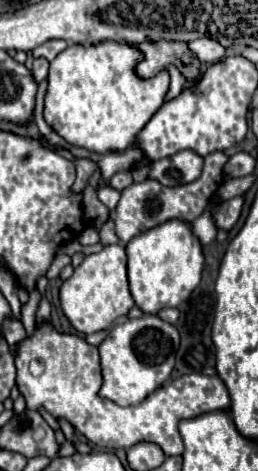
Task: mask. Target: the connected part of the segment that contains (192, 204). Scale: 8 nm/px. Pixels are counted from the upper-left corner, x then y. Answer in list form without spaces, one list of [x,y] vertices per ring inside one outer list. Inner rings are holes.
[[[220,151],[210,153],[204,161],[202,175],[188,185],[164,187],[158,181],[146,179],[142,183],[132,183],[130,187],[126,187],[122,191],[122,197],[120,197],[118,205],[116,205],[116,211],[112,215],[114,225],[116,225],[116,235],[120,237],[120,241],[126,245],[138,233],[144,233],[152,227],[158,227],[160,223],[166,223],[168,219],[180,219],[184,223],[192,223],[196,217],[200,217],[202,211],[208,207],[210,197],[216,193],[216,189],[224,181],[222,167],[224,167],[226,161],[228,161],[228,157],[224,153],[220,153]]]

